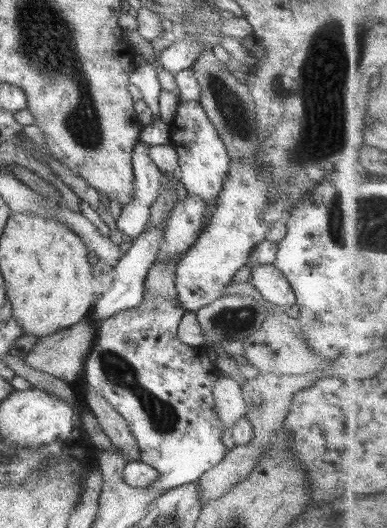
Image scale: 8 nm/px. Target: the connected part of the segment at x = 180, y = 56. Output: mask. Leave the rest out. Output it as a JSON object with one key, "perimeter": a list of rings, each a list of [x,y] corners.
{"perimeter":[[[189,38],[187,40],[177,40],[169,48],[165,48],[159,54],[161,66],[175,75],[183,70],[191,69],[197,57],[201,56],[203,46],[193,43]]]}

